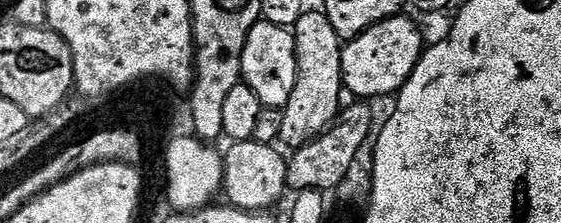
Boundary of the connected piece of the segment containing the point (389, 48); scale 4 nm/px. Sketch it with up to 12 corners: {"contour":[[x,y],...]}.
{"contour":[[385,18],[342,47],[358,100],[397,95],[422,58],[410,18]]}

